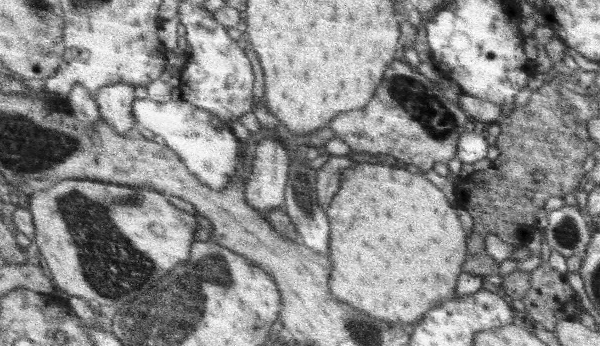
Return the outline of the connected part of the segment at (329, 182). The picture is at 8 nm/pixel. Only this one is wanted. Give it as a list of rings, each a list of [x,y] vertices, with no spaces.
[[[330,155],[328,161],[317,170],[318,174],[318,206],[327,211],[330,203],[339,192],[342,174],[348,168],[356,166],[356,160],[348,155]]]

